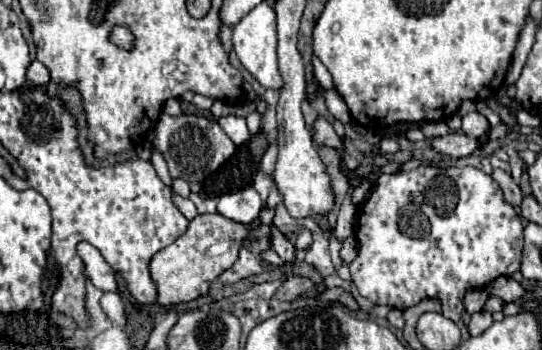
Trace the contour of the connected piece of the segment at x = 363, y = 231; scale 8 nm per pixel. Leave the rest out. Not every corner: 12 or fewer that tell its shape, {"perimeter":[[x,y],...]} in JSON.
{"perimeter":[[473,166],[381,174],[349,268],[363,298],[517,272],[521,218]]}

